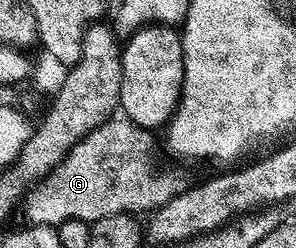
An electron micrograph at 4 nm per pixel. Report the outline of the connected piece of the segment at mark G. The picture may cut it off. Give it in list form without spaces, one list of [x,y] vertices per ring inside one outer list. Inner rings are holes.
[[[114,116],[99,124],[99,128],[83,136],[83,140],[79,140],[79,144],[71,148],[68,156],[24,195],[23,207],[25,206],[25,214],[29,217],[28,221],[55,228],[68,218],[78,218],[92,224],[111,214],[137,216],[140,215],[140,210],[158,210],[163,204],[188,190],[191,179],[183,171],[176,170],[173,166],[161,166],[161,154],[157,151],[153,134],[152,129],[135,124],[124,116]]]

